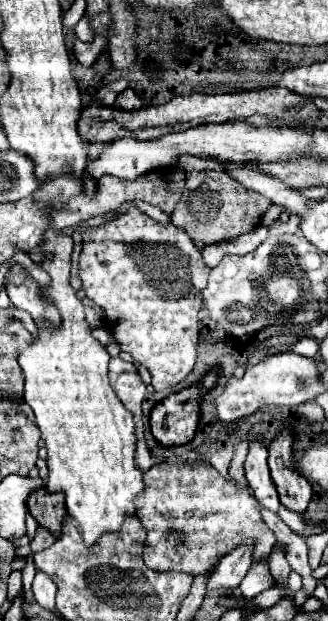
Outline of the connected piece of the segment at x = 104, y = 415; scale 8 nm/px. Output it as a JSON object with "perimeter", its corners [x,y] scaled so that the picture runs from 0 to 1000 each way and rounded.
{"perimeter":[[[140,374],[128,403],[134,409],[159,406],[165,419],[140,415],[128,425],[128,432],[159,444],[159,457],[152,464],[134,467],[134,477],[146,486],[177,490],[177,499],[189,506],[189,525],[116,531],[122,541],[98,551],[85,564],[73,564],[55,573],[55,583],[79,609],[73,644],[104,660],[110,683],[128,696],[128,709],[140,712],[140,725],[146,725],[140,747],[152,754],[152,767],[140,776],[140,786],[152,792],[140,786],[116,786],[110,792],[98,792],[85,799],[85,821],[116,837],[122,847],[140,847],[171,863],[183,863],[183,847],[207,821],[207,828],[244,841],[244,860],[256,866],[256,876],[274,879],[274,876],[293,876],[317,857],[360,857],[378,834],[396,828],[415,828],[409,802],[433,792],[439,776],[433,776],[433,760],[415,754],[415,744],[409,744],[415,702],[409,702],[402,667],[378,657],[378,651],[366,647],[366,641],[354,638],[329,612],[335,573],[323,560],[280,544],[274,522],[256,515],[256,493],[207,454],[220,396],[226,390],[213,380],[189,374]]]}

